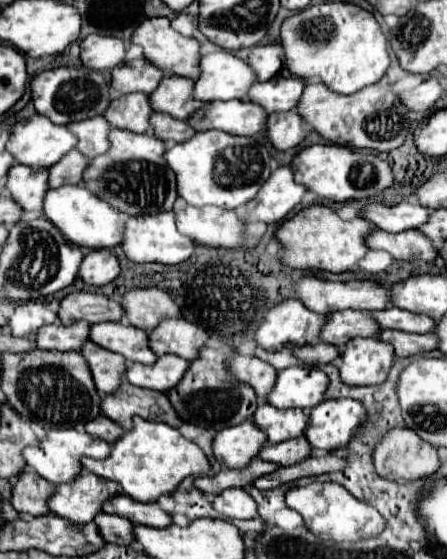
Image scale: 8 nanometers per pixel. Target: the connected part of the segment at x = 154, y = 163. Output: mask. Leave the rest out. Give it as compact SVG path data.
M114 129L110 139L110 151L90 161L88 171L84 173L84 185L94 195L100 195L100 199L108 199L108 203L126 215L152 215L160 211L172 211L178 189L176 175L164 159L166 143L156 135L132 133L126 129Z

